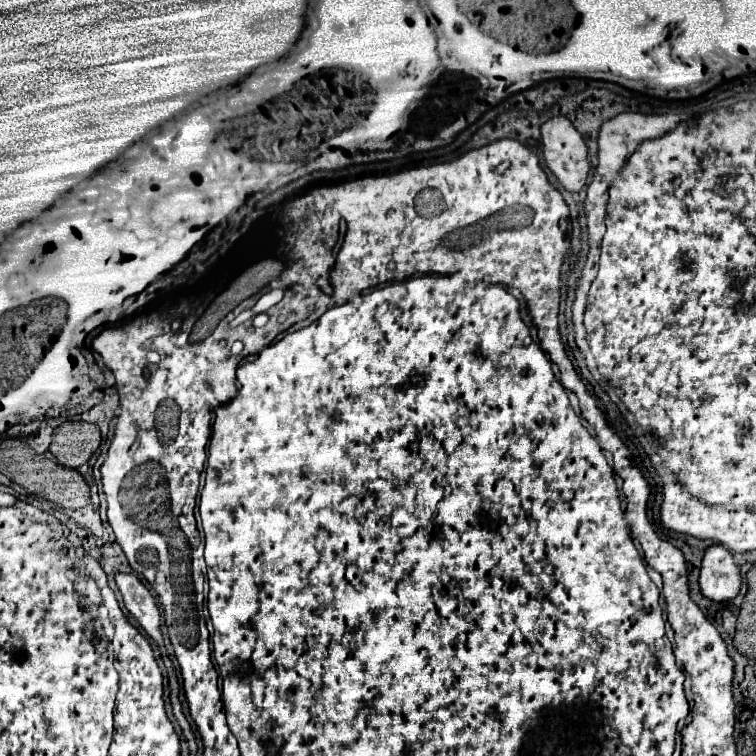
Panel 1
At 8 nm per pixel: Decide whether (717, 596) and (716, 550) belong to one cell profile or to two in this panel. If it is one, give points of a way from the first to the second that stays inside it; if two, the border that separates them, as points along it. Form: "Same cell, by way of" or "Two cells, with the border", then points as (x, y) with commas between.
Same cell, by way of (732, 574), (716, 566)

